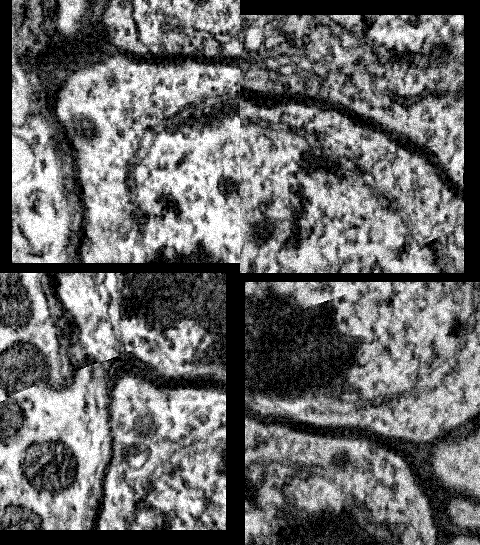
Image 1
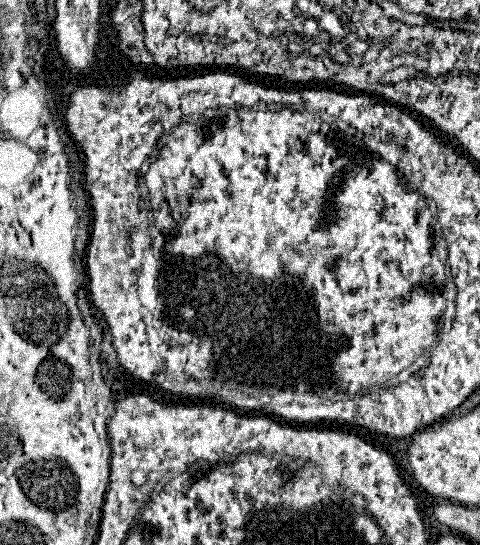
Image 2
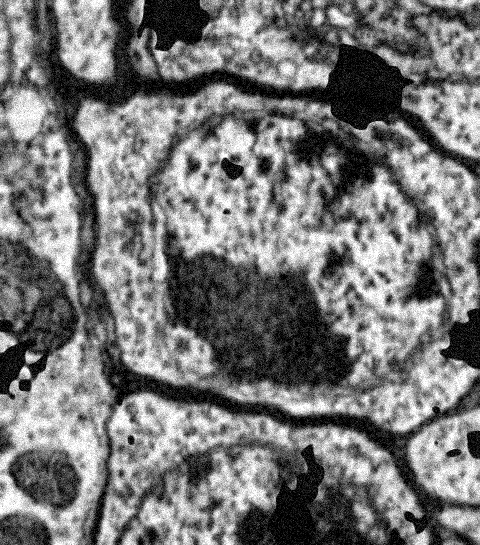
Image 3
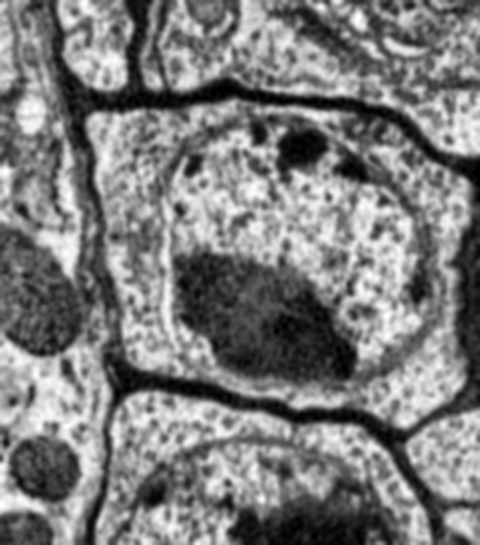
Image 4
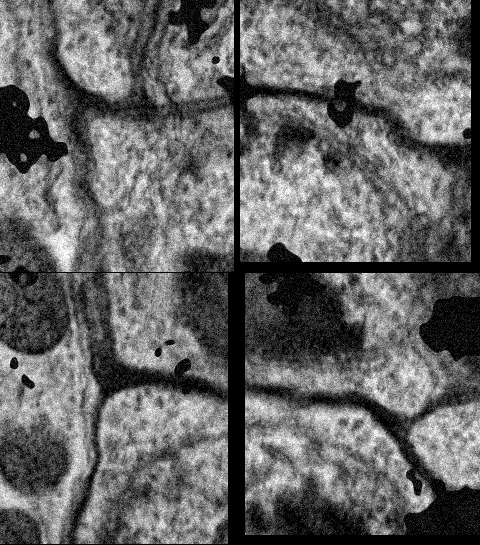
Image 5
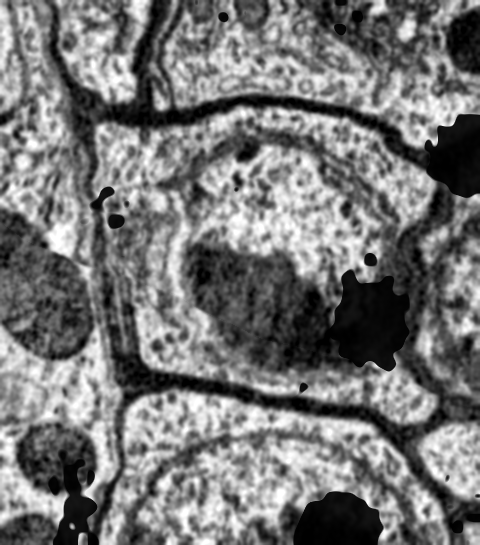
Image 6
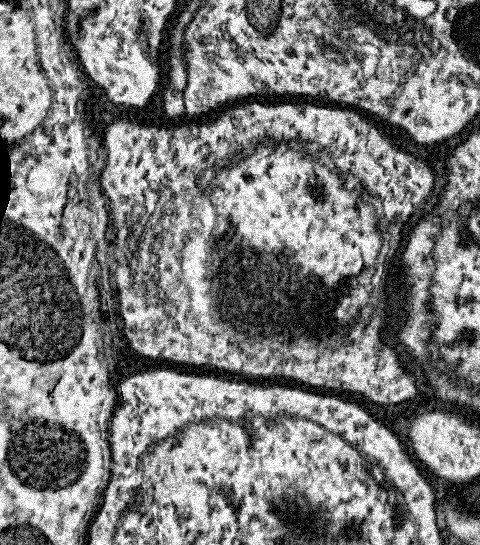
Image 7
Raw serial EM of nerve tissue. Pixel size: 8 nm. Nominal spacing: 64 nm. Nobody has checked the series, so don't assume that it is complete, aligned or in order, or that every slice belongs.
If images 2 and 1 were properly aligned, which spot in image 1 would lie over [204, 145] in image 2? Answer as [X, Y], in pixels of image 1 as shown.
[201, 142]

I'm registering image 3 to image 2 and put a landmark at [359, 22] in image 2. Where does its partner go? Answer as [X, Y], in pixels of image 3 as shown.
[359, 22]

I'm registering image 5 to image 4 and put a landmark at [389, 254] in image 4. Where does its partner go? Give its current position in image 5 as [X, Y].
[380, 243]

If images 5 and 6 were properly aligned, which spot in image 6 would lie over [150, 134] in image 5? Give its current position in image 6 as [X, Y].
[146, 130]

